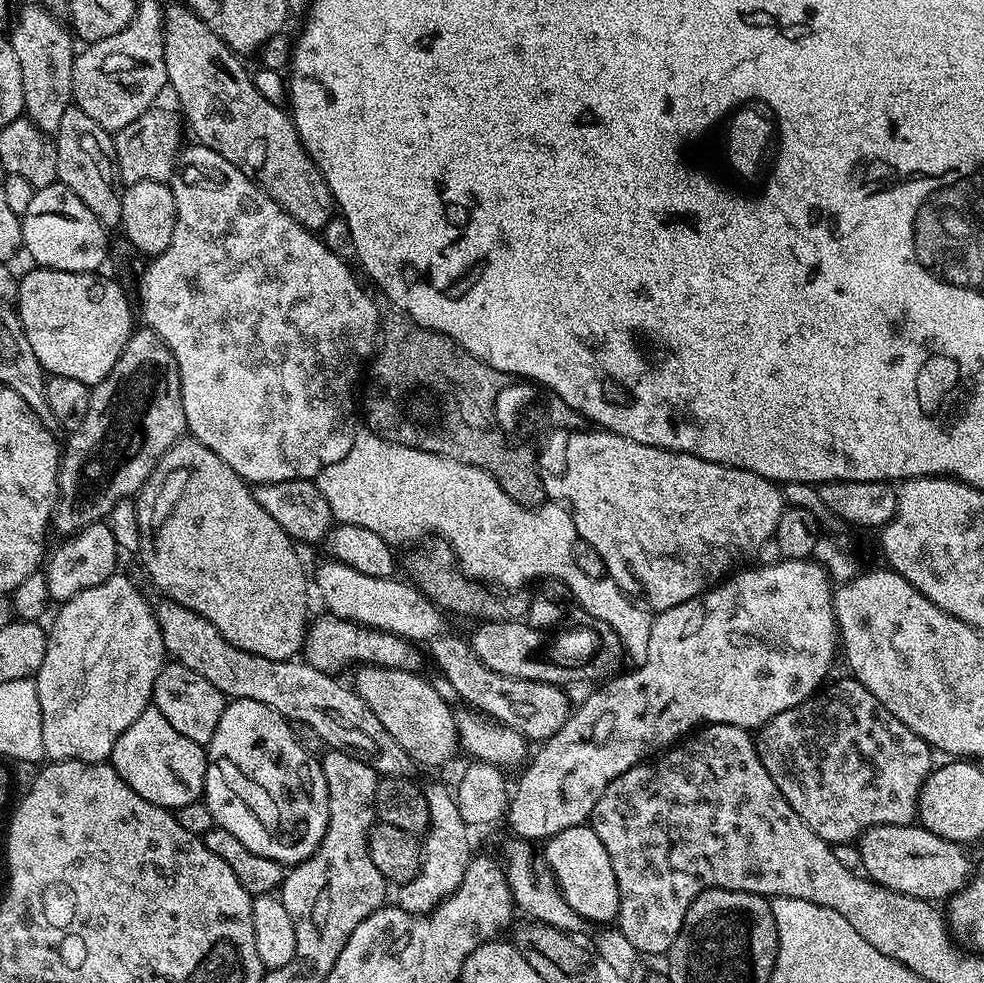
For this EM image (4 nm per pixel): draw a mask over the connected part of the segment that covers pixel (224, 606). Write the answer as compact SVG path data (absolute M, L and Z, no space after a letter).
M181 438L176 441L170 450L156 463L156 469L150 474L150 478L144 483L135 497L136 509L138 510L138 530L140 531L140 551L138 559L144 563L144 568L148 571L148 576L152 579L152 584L161 592L160 596L180 604L182 607L196 612L202 618L208 619L220 632L226 642L234 647L248 651L250 654L260 655L262 658L270 660L291 661L293 657L301 651L304 643L304 634L310 623L308 616L308 588L310 592L310 576L304 573L304 564L300 561L300 556L296 553L297 545L291 536L258 506L254 498L252 488L248 481L243 480L214 450L210 450L201 440L195 438Z

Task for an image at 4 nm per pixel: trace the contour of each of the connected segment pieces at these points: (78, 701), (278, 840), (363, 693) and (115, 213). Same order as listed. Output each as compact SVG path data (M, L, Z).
M114 574L82 594L63 601L60 613L53 615L52 628L47 629L46 658L34 677L38 690L38 706L42 710L42 746L49 761L81 760L91 764L107 761L114 742L152 704L152 691L158 674L164 669L166 653L162 630L153 605L148 605L140 588L128 576Z
M233 699L231 702L225 703L222 718L218 718L218 730L214 730L214 738L206 745L206 755L209 765L204 779L202 799L205 806L210 810L212 823L215 827L230 830L230 834L234 834L234 838L238 838L238 842L242 842L242 846L246 846L246 850L254 850L254 854L262 854L262 858L270 858L274 862L285 866L301 864L303 860L310 858L310 854L314 854L318 850L318 846L326 834L326 822L328 821L326 778L322 774L319 763L313 762L311 764L308 761L311 760L310 754L294 738L292 724L282 714L276 712L270 706L263 705L262 702Z
M377 664L355 669L355 692L374 710L387 733L406 750L417 765L436 768L458 752L460 735L456 729L456 712L440 697L440 692L416 672L397 668L380 668Z
M71 107L62 114L62 122L54 134L58 170L56 179L59 183L74 190L82 202L86 202L94 218L103 224L105 229L115 229L120 223L122 214L122 185L120 171L116 165L116 142L113 133L107 132L90 114L81 108Z

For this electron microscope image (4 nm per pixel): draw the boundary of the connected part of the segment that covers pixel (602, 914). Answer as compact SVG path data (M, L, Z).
M579 824L567 828L556 835L547 837L544 848L544 860L548 863L551 879L566 900L584 919L596 926L604 926L615 921L620 914L620 899L618 898L618 882L614 878L614 866L610 866L610 854L606 854L606 846L602 846L602 838L588 824Z

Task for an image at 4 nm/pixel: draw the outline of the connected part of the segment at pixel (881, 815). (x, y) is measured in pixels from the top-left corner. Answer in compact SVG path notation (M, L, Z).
M854 678L847 679L840 680L837 684L830 685L831 683L829 683L823 690L813 694L809 700L803 700L801 704L790 710L782 710L782 714L774 714L774 718L770 718L770 722L761 726L754 736L756 749L762 758L762 766L766 766L770 778L774 778L774 782L778 786L778 790L782 790L786 802L790 802L790 806L796 811L798 818L802 818L802 822L806 822L806 826L810 826L810 830L814 830L814 834L818 834L818 838L822 838L827 844L833 846L848 844L851 840L852 843L859 841L860 833L867 828L902 826L913 823L918 816L916 807L920 791L934 767L932 745L927 744L918 734L914 734L914 730L910 730L910 726L906 726L898 718L894 718L894 714L890 714L890 710L886 710L886 706L882 706L882 702L878 702L878 698L874 698L874 694L870 694L870 690L866 690L866 686L862 686Z

